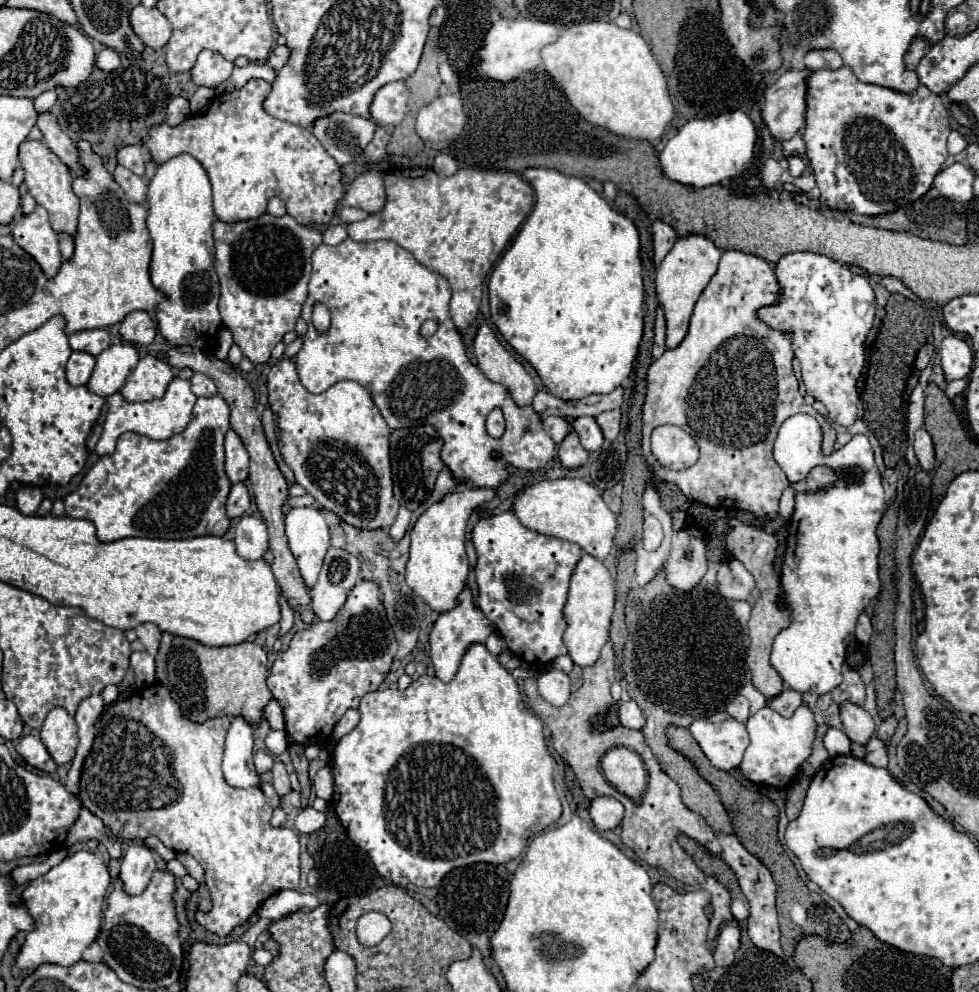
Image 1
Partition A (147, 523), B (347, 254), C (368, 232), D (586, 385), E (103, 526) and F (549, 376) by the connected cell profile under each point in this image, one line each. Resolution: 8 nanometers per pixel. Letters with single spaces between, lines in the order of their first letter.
A E
B
C
D F

